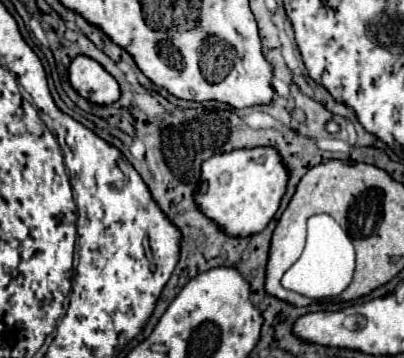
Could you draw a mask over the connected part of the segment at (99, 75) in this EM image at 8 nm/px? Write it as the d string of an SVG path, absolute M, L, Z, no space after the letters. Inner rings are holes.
M78 55L70 65L72 87L88 101L98 105L112 105L120 99L118 81L94 59Z

